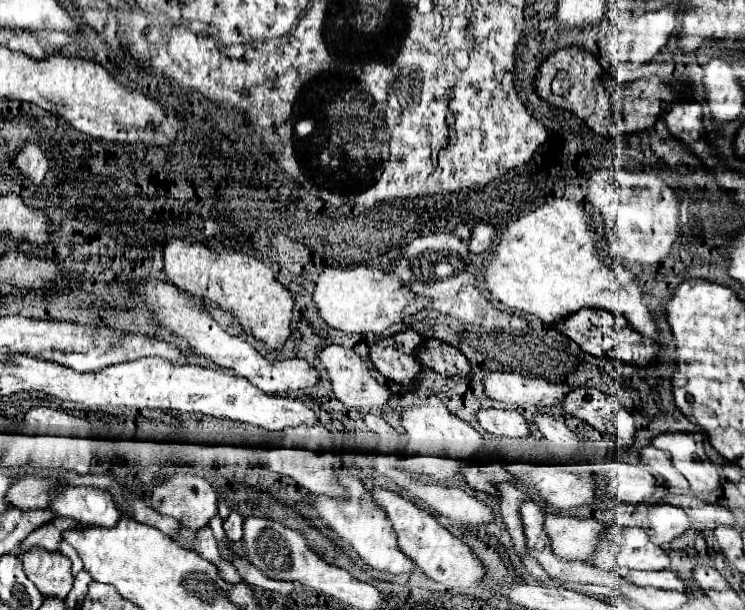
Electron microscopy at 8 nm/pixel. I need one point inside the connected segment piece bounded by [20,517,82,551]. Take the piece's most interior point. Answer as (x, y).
(50, 536)

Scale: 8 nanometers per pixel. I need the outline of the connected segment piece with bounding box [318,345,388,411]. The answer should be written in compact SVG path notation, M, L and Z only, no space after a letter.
M326 345L324 349L318 351L318 361L322 363L322 367L330 377L336 399L340 399L346 407L354 407L358 411L370 411L372 407L384 405L384 399L388 397L388 393L384 389L376 391L376 387L382 387L382 385L372 377L370 367L352 349L346 349L340 345Z

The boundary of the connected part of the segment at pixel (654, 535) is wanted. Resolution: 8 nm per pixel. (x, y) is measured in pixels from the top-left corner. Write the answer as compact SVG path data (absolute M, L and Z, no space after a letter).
M654 503L654 505L648 505L648 523L650 527L646 529L652 543L660 545L660 547L666 547L670 545L670 541L674 537L678 537L684 529L688 529L688 519L686 519L686 513L674 505L668 505L668 503Z

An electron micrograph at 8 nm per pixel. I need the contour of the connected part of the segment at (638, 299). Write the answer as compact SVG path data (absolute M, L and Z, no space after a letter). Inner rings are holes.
M554 199L550 203L544 203L542 207L534 209L532 213L518 217L514 223L506 227L506 231L500 237L500 243L496 245L496 251L490 255L490 265L484 271L484 283L486 289L502 301L506 307L510 307L516 313L528 313L542 319L542 323L552 325L556 319L566 319L566 315L576 313L584 307L596 307L612 311L614 315L626 317L626 321L642 335L650 337L656 321L654 315L648 309L646 303L646 289L642 287L642 281L630 271L630 269L612 269L610 265L604 265L604 259L600 257L598 249L598 231L594 223L590 221L590 211L582 203L570 201L570 199Z

